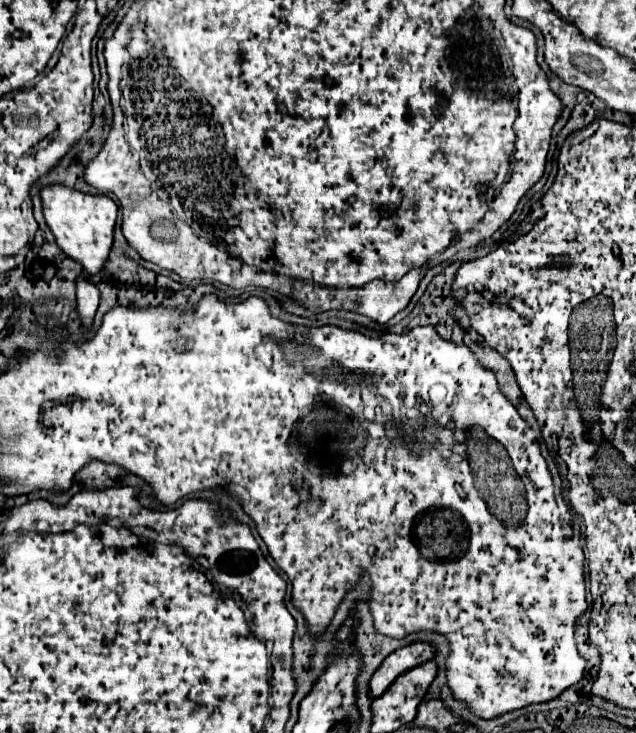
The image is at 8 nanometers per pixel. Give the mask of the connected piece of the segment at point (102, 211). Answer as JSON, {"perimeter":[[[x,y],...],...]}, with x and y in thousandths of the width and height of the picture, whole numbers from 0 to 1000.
{"perimeter":[[[79,251],[66,256],[63,270],[66,270],[69,300],[82,314],[88,333],[110,352],[126,357],[138,374],[151,374],[164,363],[170,344],[176,338],[176,319],[179,319],[182,289],[186,289],[186,281],[179,278],[179,273],[173,273],[164,265],[148,267],[148,265],[123,262],[97,251]]]}

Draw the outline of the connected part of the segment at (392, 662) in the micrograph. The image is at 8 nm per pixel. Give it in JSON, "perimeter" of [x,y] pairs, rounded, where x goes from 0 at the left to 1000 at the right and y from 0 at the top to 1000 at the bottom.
{"perimeter":[[[651,876],[645,881],[635,881],[623,889],[616,889],[597,909],[594,914],[585,920],[582,930],[579,930],[579,947],[582,952],[591,952],[591,950],[601,950],[610,936],[635,917],[673,903],[682,898],[682,887],[676,879],[670,876]]]}

